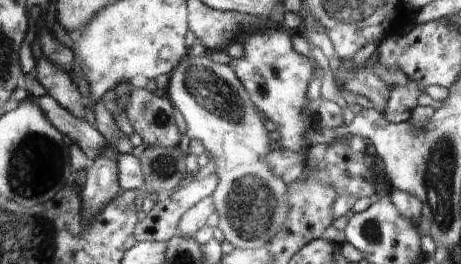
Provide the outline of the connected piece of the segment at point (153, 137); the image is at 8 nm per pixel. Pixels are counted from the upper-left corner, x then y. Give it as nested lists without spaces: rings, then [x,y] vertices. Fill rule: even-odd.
[[[133,87],[125,112],[134,132],[145,144],[166,148],[182,144],[184,123],[168,95],[158,96],[156,91]]]

